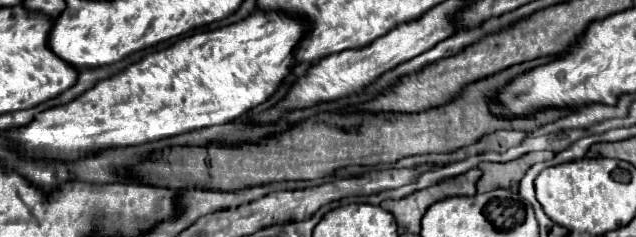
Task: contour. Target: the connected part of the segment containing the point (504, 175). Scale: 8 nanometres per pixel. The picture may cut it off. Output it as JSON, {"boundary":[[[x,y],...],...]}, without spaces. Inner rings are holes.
{"boundary":[[[531,152],[525,154],[513,162],[505,162],[505,164],[493,164],[493,162],[481,162],[479,170],[483,172],[483,176],[477,182],[477,192],[489,192],[495,188],[505,188],[511,192],[517,192],[521,178],[525,176],[525,172],[537,164],[537,162],[545,162],[551,160],[553,154],[551,152]]]}

